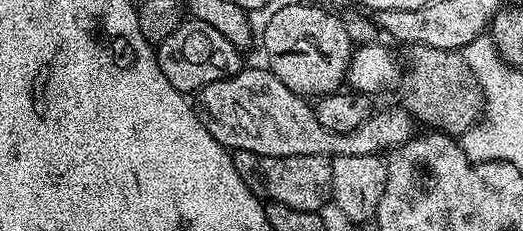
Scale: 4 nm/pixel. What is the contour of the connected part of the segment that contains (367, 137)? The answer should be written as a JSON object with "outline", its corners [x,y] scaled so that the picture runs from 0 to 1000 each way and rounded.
{"outline":[[[463,294],[447,329],[394,364],[373,411],[371,472],[394,537],[394,571],[438,654],[468,649],[526,684],[616,675],[633,693],[646,675],[732,671],[776,623],[799,563],[790,502],[771,459],[751,450],[744,476],[721,472],[671,571],[631,571],[631,554],[608,537],[598,446],[547,381],[511,294]]]}

